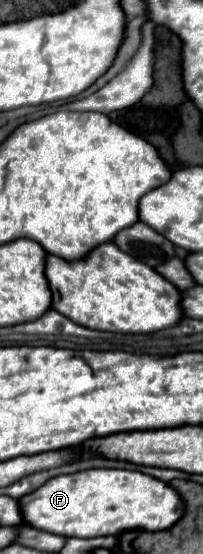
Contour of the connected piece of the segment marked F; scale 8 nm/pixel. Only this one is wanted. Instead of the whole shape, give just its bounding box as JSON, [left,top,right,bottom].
[20,468,184,538]

